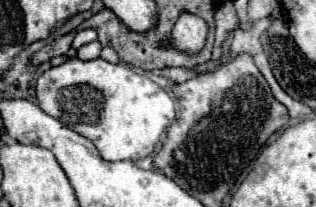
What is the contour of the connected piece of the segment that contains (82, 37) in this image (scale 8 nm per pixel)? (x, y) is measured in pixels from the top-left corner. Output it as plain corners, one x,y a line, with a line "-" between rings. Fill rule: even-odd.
85,29
78,32
72,42
72,47
78,50
81,46
97,40
97,32
94,29

